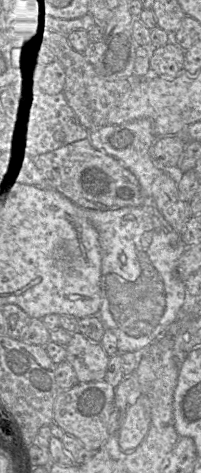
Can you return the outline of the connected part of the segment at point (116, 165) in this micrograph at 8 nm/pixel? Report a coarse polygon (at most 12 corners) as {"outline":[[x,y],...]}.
{"outline":[[89,138],[36,156],[82,209],[151,202],[136,176]]}

